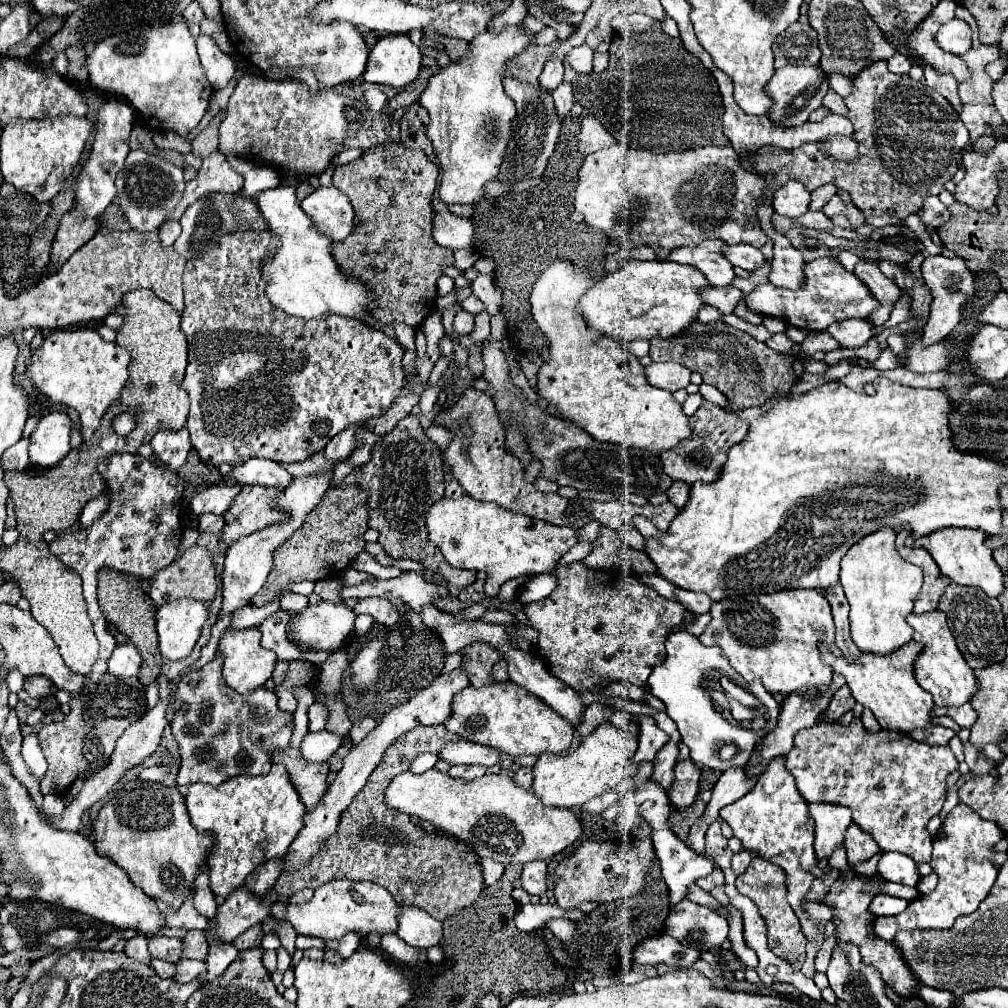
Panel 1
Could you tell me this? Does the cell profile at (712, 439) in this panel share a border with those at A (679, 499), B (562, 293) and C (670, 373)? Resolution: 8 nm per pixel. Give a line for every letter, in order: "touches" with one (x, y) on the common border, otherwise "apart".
A: touches (682, 481)
B: touches (680, 441)
C: apart

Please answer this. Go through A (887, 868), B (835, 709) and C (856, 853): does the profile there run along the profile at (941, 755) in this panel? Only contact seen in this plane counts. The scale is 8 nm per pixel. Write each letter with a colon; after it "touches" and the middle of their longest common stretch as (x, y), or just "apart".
A: touches (902, 853)
B: touches (827, 721)
C: touches (869, 835)

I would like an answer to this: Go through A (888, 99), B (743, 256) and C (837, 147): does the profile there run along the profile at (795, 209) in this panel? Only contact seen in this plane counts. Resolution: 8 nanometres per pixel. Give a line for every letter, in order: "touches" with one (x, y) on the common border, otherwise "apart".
A: touches (798, 180)
B: apart
C: apart

